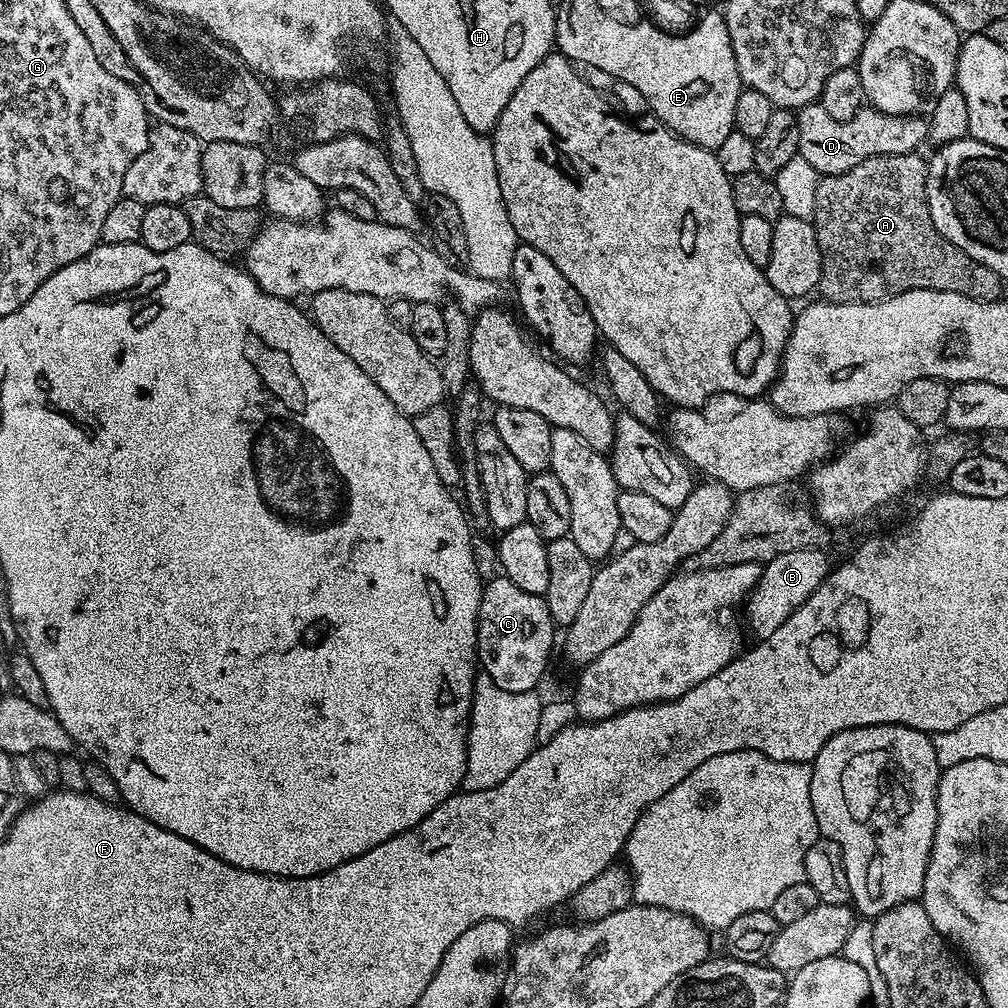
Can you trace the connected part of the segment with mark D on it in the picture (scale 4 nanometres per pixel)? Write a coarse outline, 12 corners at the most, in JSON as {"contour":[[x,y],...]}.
{"contour":[[817,102],[795,115],[798,155],[821,177],[871,156],[917,151],[920,114],[861,106],[835,120]]}

